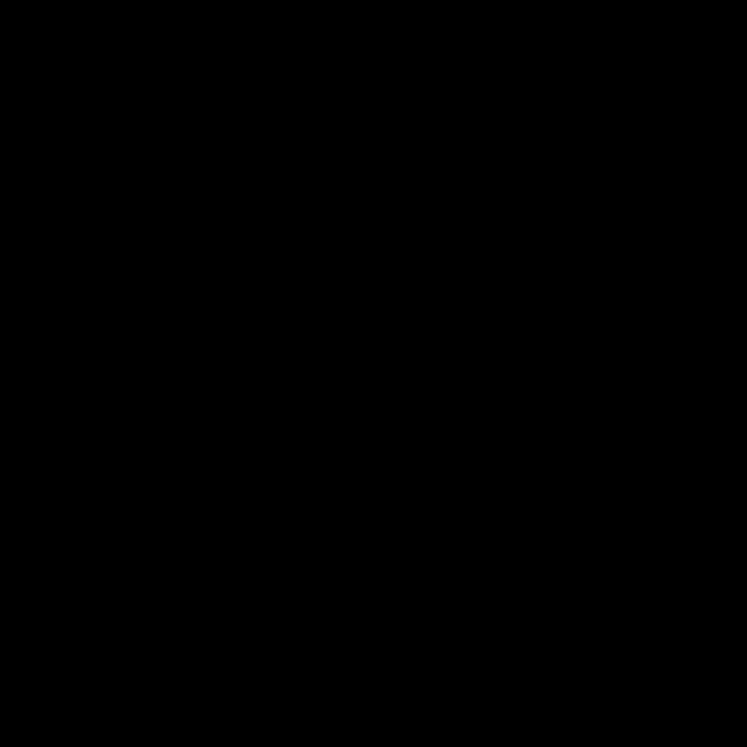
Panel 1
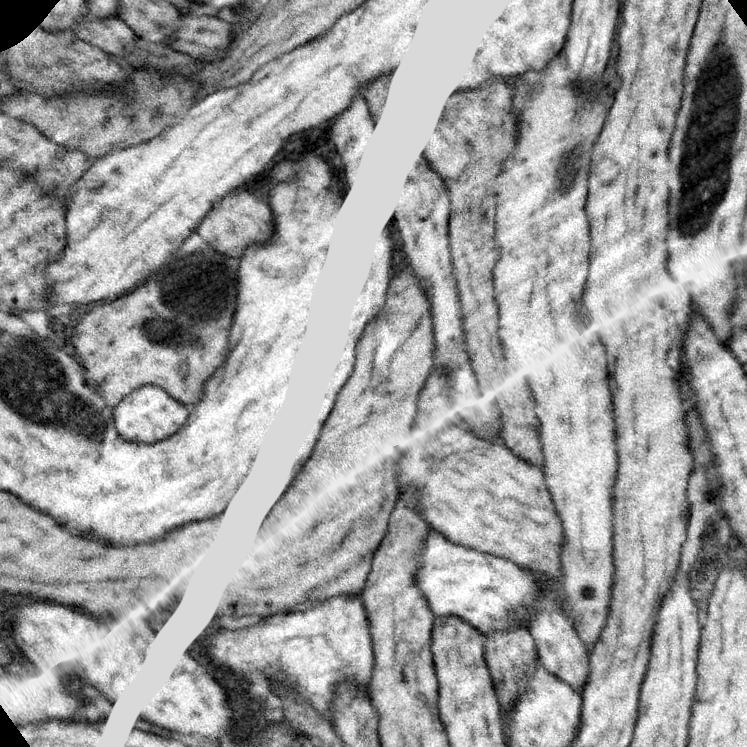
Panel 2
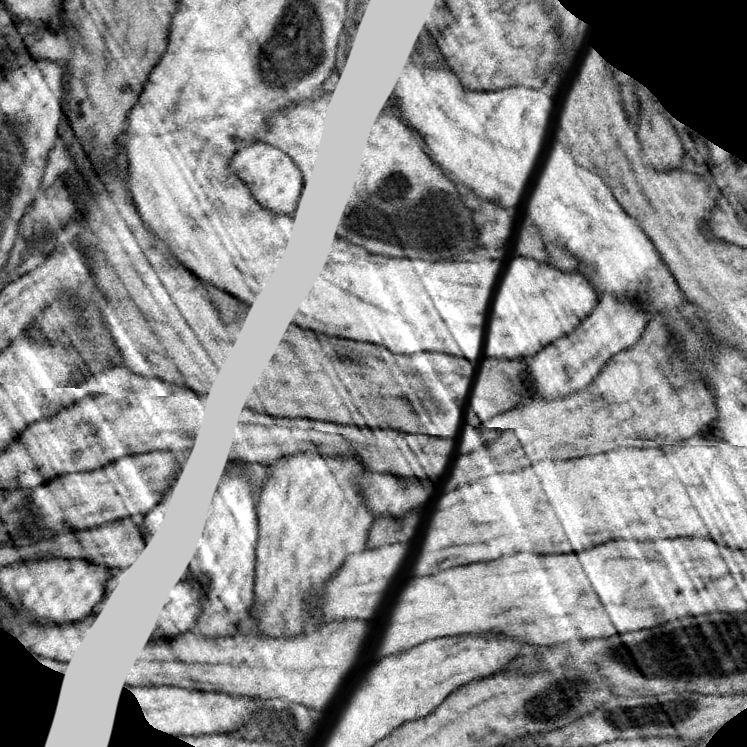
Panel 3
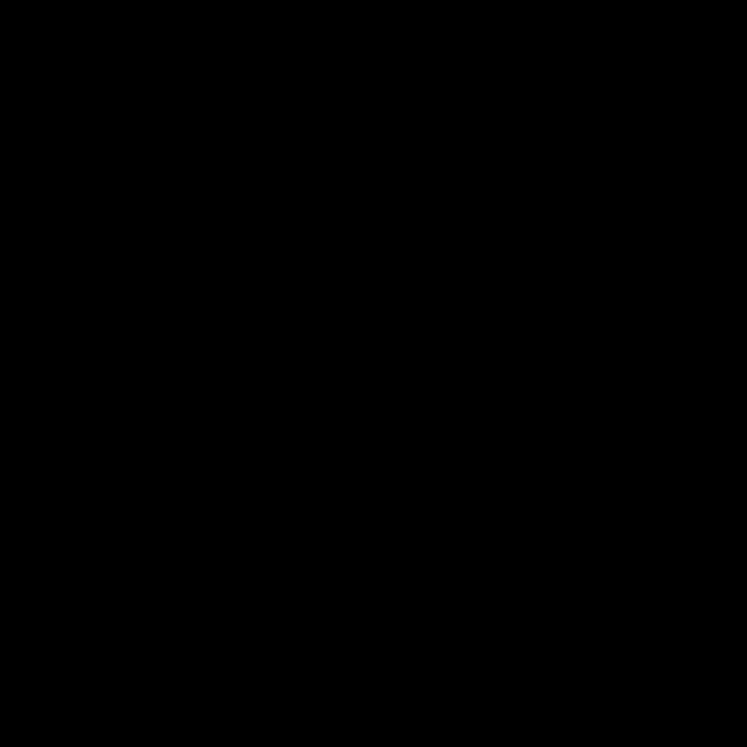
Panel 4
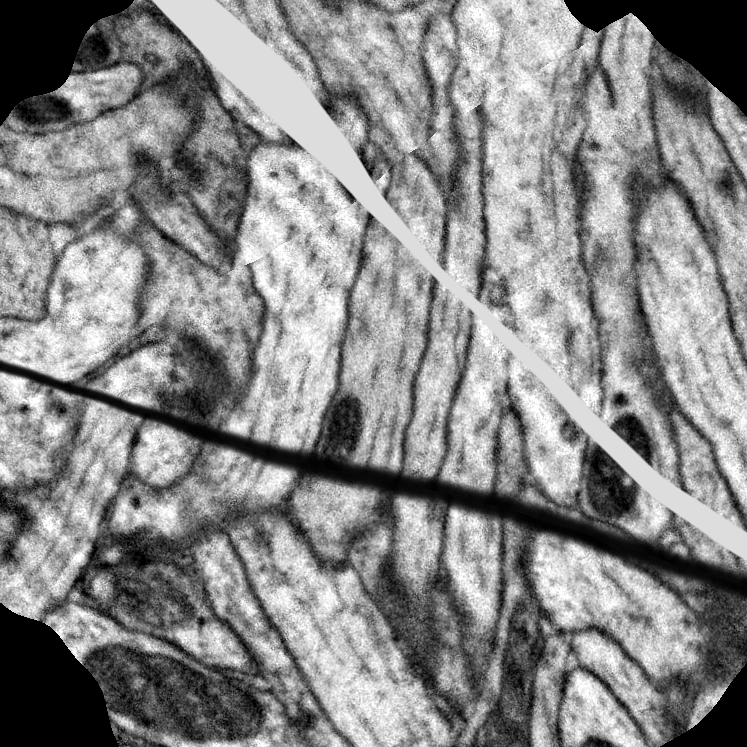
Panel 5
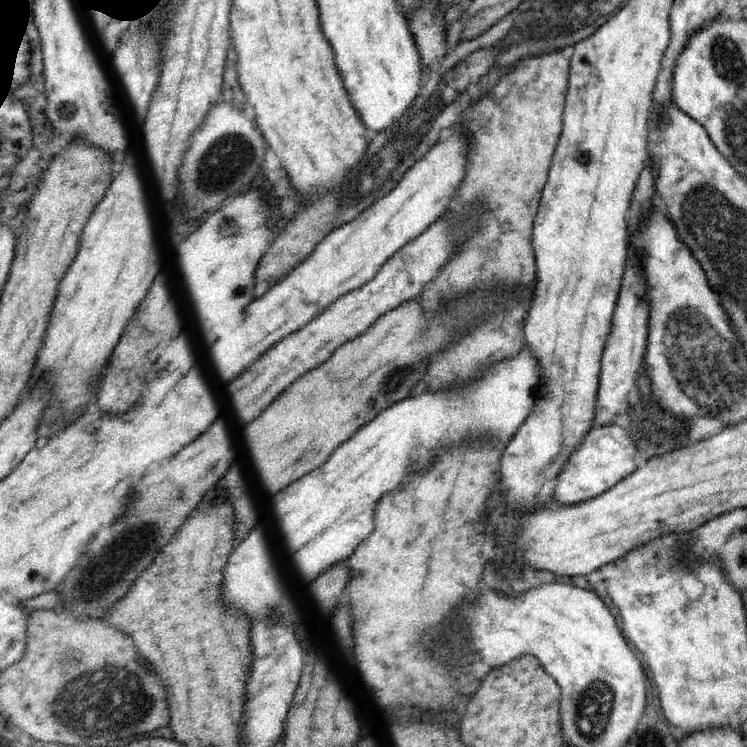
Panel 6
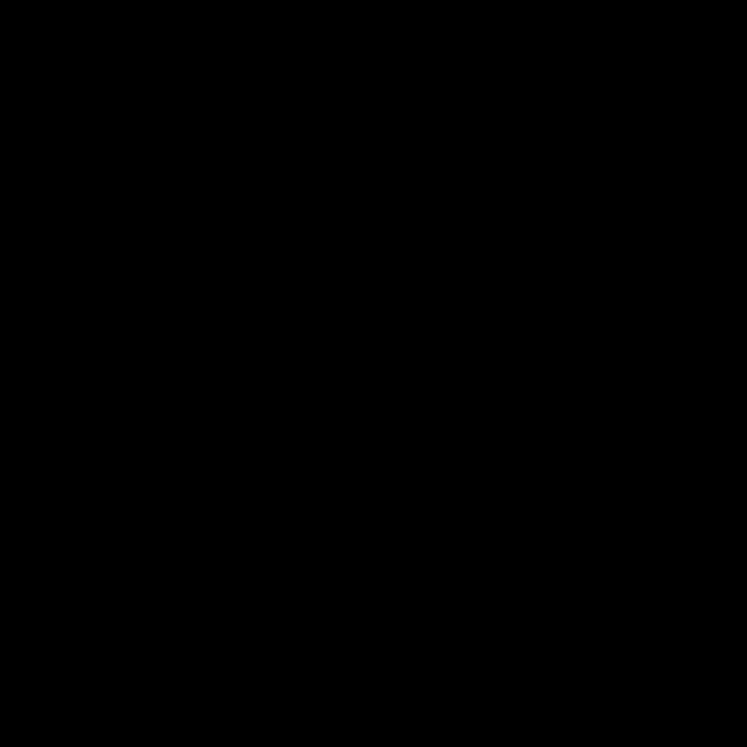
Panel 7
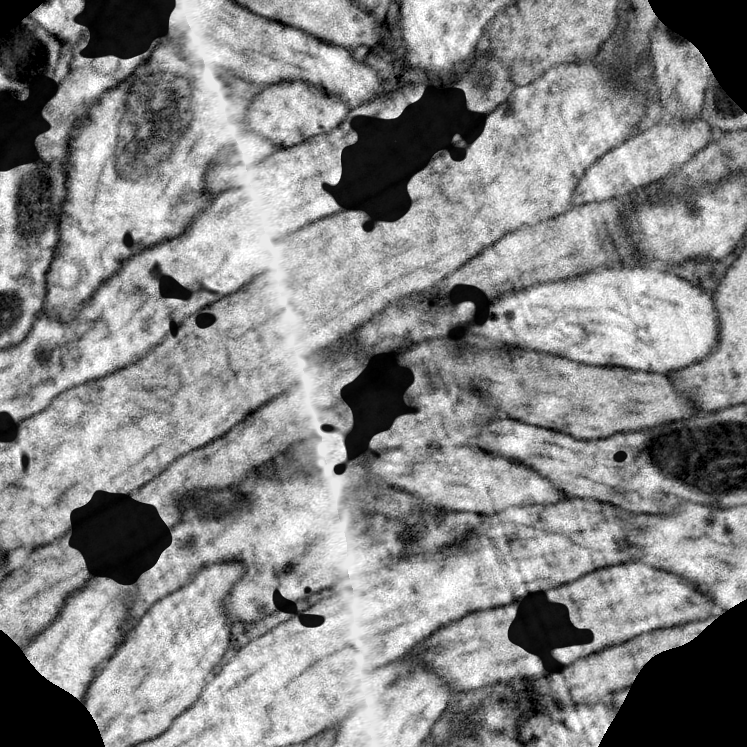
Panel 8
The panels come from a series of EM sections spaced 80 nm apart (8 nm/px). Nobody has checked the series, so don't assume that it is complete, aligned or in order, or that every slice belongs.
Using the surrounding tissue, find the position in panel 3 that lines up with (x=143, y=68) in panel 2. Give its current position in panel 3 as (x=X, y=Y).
(x=616, y=113)

